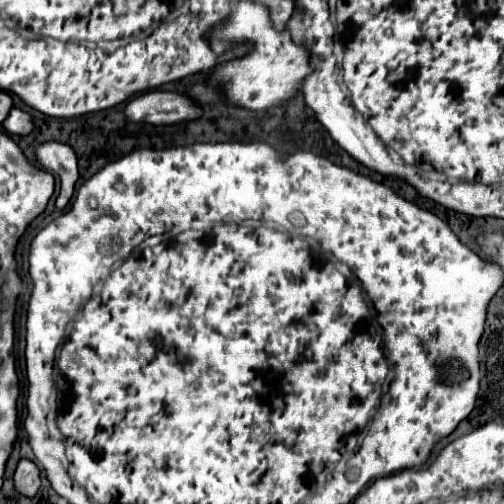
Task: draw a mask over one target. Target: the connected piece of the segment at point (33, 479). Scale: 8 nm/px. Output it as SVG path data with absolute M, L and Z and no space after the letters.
M21 459L15 471L15 487L21 495L33 497L41 487L41 471L31 459Z

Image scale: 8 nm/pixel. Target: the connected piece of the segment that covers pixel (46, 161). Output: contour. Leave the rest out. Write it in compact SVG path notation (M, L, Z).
M49 141L37 147L37 159L39 163L57 173L61 179L61 191L57 197L57 209L65 209L75 193L75 183L79 179L79 169L77 169L77 155L75 151L65 145L65 143L57 143L57 141Z

